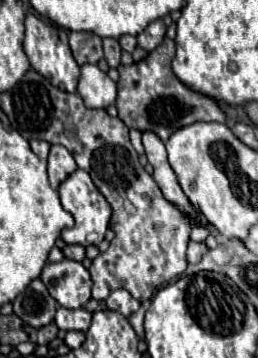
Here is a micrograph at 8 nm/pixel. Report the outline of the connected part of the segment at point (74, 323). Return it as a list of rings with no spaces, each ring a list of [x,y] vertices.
[[[57,308],[55,324],[59,326],[59,330],[65,330],[65,332],[69,332],[69,330],[87,332],[87,328],[91,324],[91,312],[87,312],[85,308],[77,308],[77,310]]]

